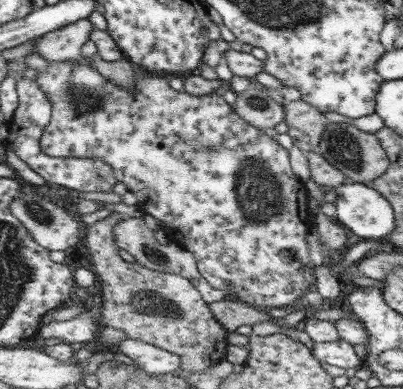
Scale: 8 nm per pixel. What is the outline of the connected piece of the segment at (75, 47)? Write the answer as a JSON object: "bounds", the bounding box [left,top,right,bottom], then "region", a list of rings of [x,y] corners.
{"bounds":[34,20,95,68],"region":[[[90,20],[76,22],[36,40],[34,53],[41,54],[41,57],[51,61],[77,60],[78,63],[95,68],[92,63],[82,57],[82,46],[91,40],[90,34],[94,33],[94,30],[94,24]]]}

